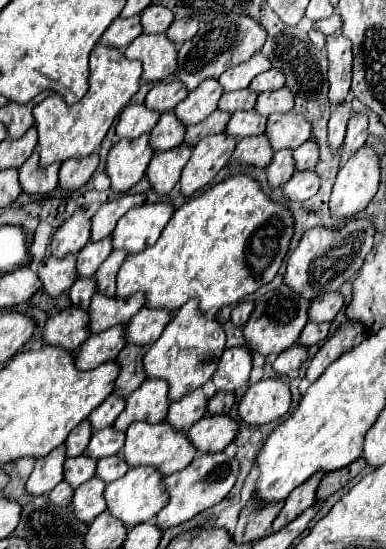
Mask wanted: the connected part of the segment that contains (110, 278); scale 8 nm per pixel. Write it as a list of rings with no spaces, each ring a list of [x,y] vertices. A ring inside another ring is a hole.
[[[118,251],[110,253],[110,257],[98,267],[98,271],[94,275],[96,291],[104,293],[106,297],[114,297],[114,293],[116,293],[116,273],[118,273],[124,259],[126,259],[124,253],[118,253]]]

